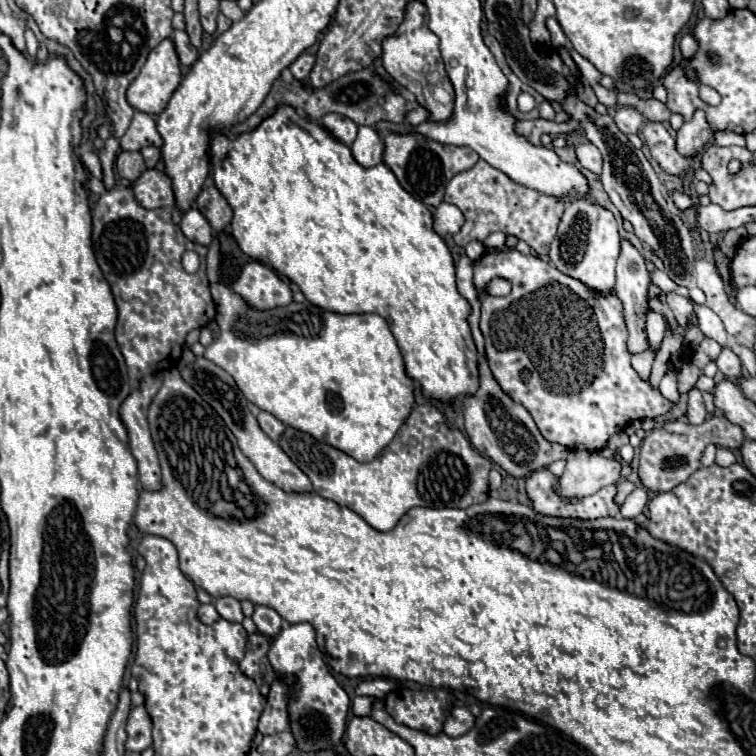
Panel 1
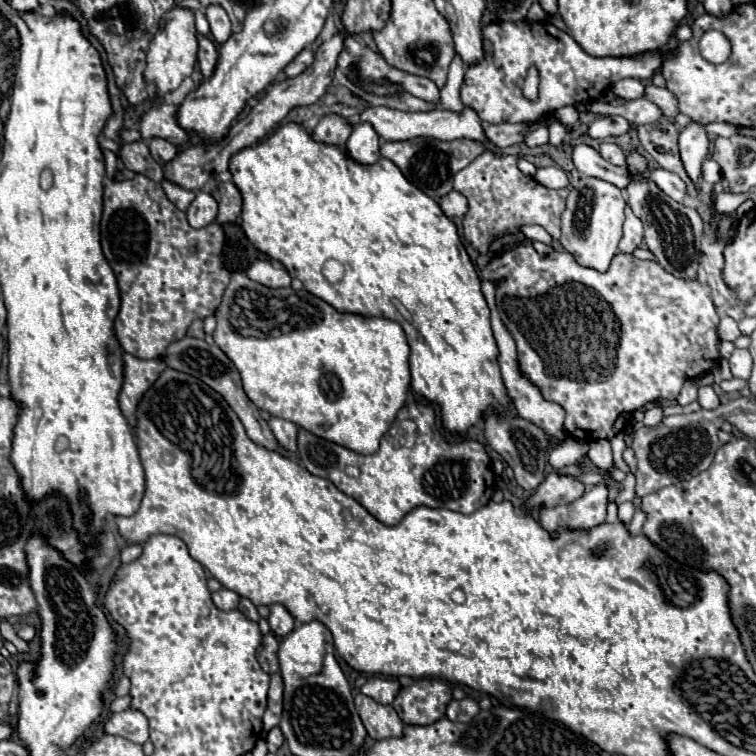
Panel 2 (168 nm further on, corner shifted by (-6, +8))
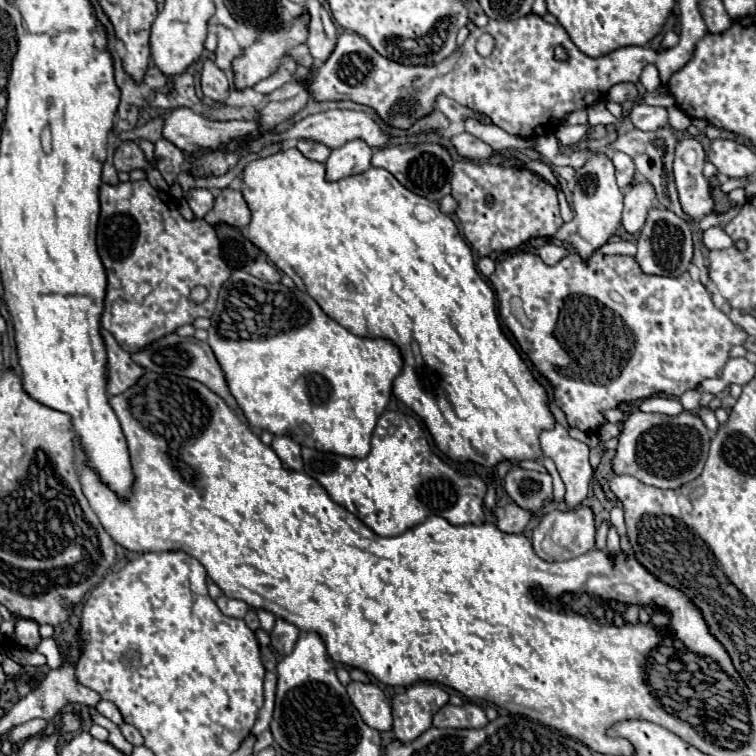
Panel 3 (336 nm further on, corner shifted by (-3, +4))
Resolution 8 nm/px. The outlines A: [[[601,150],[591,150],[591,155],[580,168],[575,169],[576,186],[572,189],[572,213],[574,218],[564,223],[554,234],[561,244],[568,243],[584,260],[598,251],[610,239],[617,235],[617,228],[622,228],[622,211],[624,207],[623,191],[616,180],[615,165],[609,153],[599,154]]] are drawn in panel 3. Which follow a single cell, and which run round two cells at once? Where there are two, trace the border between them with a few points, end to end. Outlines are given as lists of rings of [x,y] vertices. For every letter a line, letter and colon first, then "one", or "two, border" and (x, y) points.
A: one

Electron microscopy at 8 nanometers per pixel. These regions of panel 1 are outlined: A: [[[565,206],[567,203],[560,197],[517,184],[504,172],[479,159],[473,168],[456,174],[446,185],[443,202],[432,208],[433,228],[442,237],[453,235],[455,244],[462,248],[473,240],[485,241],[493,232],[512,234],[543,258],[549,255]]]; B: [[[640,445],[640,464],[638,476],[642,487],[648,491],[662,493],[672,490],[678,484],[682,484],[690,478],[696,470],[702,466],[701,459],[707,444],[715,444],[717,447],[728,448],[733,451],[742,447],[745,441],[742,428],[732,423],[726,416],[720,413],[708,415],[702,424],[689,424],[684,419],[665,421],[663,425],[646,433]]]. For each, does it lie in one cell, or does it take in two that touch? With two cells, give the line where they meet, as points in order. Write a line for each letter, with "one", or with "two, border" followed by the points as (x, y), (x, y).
A: two, border (443, 201), (453, 203), (463, 213), (463, 224), (458, 231), (452, 234)
B: one

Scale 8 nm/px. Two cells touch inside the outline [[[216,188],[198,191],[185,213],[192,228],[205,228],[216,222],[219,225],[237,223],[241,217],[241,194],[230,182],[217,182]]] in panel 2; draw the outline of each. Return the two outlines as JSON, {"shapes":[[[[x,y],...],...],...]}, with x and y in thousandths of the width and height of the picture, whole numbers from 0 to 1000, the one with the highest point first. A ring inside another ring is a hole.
{"shapes":[[[[307,239],[287,241],[283,246],[286,249],[283,251],[278,249],[276,254],[288,270],[288,283],[284,294],[290,298],[316,294],[320,262],[315,249],[312,249]]],[[[270,250],[262,253],[245,282],[247,283],[247,294],[254,302],[271,302],[272,298],[284,294],[288,283],[288,270],[279,255]]]]}

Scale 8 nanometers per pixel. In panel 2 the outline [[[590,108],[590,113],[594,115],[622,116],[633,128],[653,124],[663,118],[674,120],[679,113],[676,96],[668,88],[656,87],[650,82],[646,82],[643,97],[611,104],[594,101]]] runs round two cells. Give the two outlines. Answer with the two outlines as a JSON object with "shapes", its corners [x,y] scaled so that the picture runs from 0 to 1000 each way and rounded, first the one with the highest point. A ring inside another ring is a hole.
{"shapes":[[[[854,108],[851,128],[868,138],[880,157],[892,159],[898,149],[894,127],[880,115],[868,115],[860,108]]],[[[847,128],[840,132],[819,132],[816,136],[800,138],[786,134],[780,138],[780,149],[786,152],[816,152],[823,153],[836,164],[837,169],[877,157],[876,147],[868,138]]]]}

